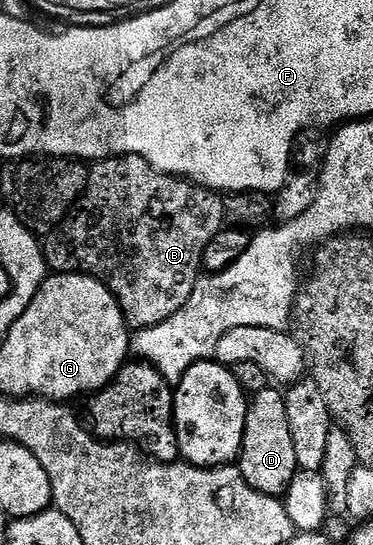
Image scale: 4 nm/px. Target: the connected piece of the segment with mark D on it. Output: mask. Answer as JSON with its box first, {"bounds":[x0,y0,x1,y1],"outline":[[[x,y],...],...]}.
{"bounds":[238,389,298,497],"outline":[[[267,389],[251,396],[238,466],[240,476],[258,493],[284,497],[296,476],[298,459],[295,457],[290,422],[287,421],[285,396],[273,390],[276,389]]]}

